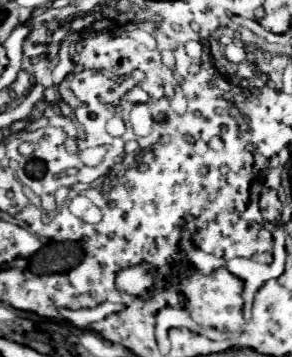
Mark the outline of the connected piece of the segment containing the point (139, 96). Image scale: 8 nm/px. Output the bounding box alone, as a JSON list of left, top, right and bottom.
[123,86,150,103]

